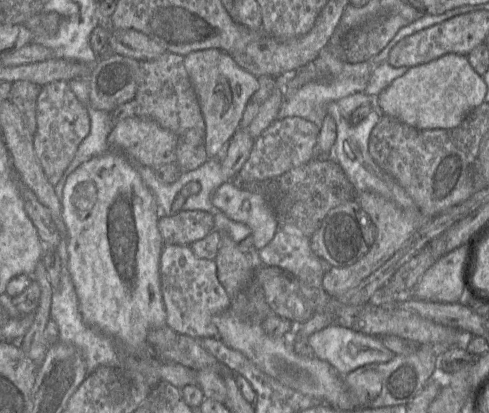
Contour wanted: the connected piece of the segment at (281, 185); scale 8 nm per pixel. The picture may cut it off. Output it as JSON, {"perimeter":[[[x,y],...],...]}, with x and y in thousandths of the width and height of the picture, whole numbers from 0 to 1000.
{"perimeter":[[[671,380],[642,383],[556,433],[485,448],[497,460],[538,475],[554,501],[571,550],[597,545],[630,576],[650,557],[677,506],[724,487],[732,467],[691,395]]]}

